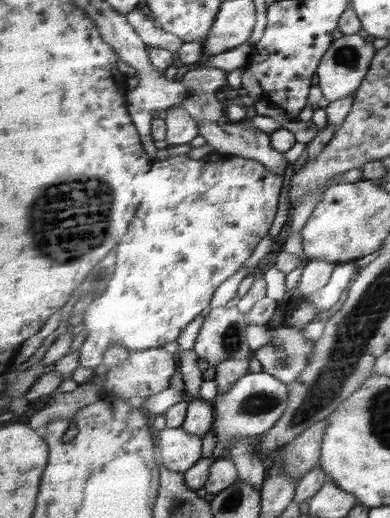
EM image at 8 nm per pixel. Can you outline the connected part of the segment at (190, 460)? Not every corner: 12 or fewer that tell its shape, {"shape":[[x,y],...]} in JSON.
{"shape":[[158,432],[162,464],[186,473],[203,460],[203,437]]}

